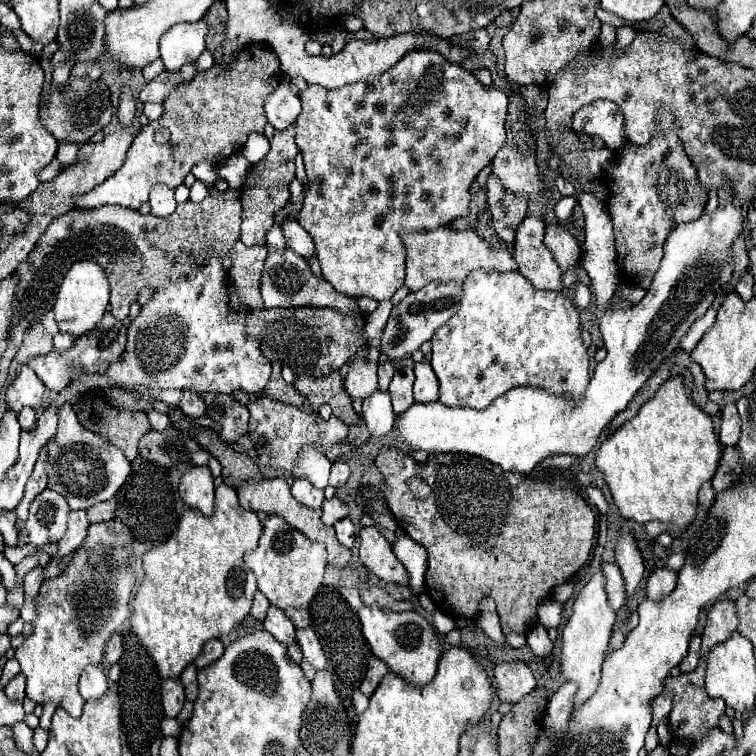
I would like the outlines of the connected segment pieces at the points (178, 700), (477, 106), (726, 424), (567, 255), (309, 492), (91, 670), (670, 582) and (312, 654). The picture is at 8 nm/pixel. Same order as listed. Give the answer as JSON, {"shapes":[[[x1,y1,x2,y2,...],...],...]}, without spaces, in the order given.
{"shapes":[[[166,678,162,680,162,708,166,716,178,716,184,706,184,686,180,680]],[[414,50,414,52,408,52,406,56,402,56,390,70,386,70,378,76,368,76,366,80,348,84,338,90,326,90,326,88,310,84,300,94,300,100,302,100,302,112,300,112,294,128,296,128,296,146,300,148,300,152,304,156,308,190,306,190,306,198,304,198,304,208,296,220,312,236,312,240,316,244,318,260,322,266,322,274,340,294,346,294,352,298,368,296,374,300,390,300,392,294,404,284,404,276,406,276,406,266,404,266,406,252,404,252,404,244,402,244,400,236,404,232,432,230,438,226,448,226,452,220,468,214,472,182,476,180,478,172,492,162,492,158,498,154,498,150,506,142,504,120,506,120,506,110,508,110,508,94,504,90,482,86,474,78,474,74,470,74,462,66,450,64,442,54,436,54,432,50]],[[726,404,722,408,722,426,720,426,720,442,724,446,736,446,740,440,740,416,736,410,736,404]],[[548,226,544,246,554,254,560,270,566,272,581,259,581,248,576,238,562,226]],[[294,480,294,484,292,484,292,496,300,504,304,504,304,506,308,506,312,510,320,510,322,502,324,502,324,492,318,490,318,488,314,488,312,484,308,484,308,480]],[[94,664,84,668,82,676,80,676,80,694,84,700,90,698,100,698,104,696,104,692,108,690,108,678,104,672,102,664]],[[660,568,660,570,652,572,650,582,648,582,650,588,646,586,646,592,652,600,662,600,668,594,672,594,676,584,678,584,678,572,668,570,668,568]],[[302,628,302,630,296,630,296,642,300,644,302,652,304,652,304,658,316,668,316,670,322,670,326,668,326,656,324,656,324,650,318,642,318,636,312,628]]]}

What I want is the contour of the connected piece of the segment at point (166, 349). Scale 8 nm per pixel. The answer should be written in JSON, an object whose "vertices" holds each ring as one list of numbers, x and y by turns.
{"vertices":[[208,256,204,266,192,276,170,280,166,288,158,288,148,304,128,326,128,344,120,360,116,360,106,376,114,386,146,386,146,388,176,388,198,394,222,392,234,394,238,390,250,395,262,393,270,377,270,362,262,356,260,342,246,334,246,316,250,308,236,292,234,280,222,266,220,256]]}

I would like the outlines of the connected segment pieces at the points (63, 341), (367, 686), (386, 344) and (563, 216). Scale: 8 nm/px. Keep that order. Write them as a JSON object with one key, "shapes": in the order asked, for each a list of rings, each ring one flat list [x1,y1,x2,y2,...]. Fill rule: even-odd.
{"shapes":[[[58,332,58,334,53,338,53,349,55,351,62,352,70,348,70,346,72,346,72,342,74,342,74,338,72,338,72,336]],[[370,658,366,676,364,676,362,684,360,684,360,692,366,694,366,696,372,696,374,690,378,688,378,684,380,684,380,680,382,680,388,672,390,672,390,670,388,670,388,666,386,666,382,660,378,660,378,658]],[[430,282,422,290,410,292,400,304,392,308,392,314,388,318,388,324,382,332,380,340,380,352,390,360,402,360,410,356,414,350,418,350,424,342,428,342,434,332,444,326,460,308,462,300,462,286,460,284,444,284,444,282]],[[565,196,556,204,555,214,561,222,567,222,570,219,575,203,573,196]]]}

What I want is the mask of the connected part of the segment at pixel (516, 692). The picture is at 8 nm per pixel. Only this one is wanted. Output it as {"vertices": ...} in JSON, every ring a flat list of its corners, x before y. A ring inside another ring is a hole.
{"vertices":[[504,662,504,664,494,666,494,684,498,688,500,702,516,704,522,696,534,690,536,680,526,664]]}

